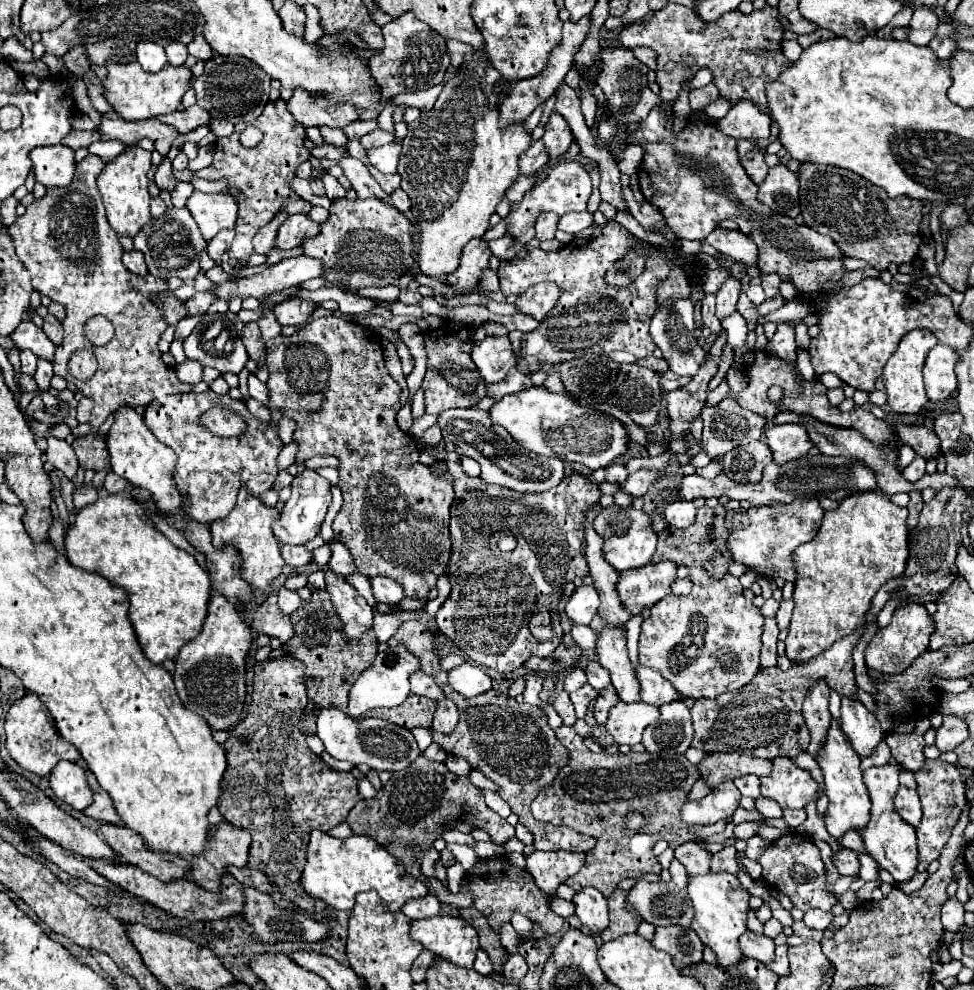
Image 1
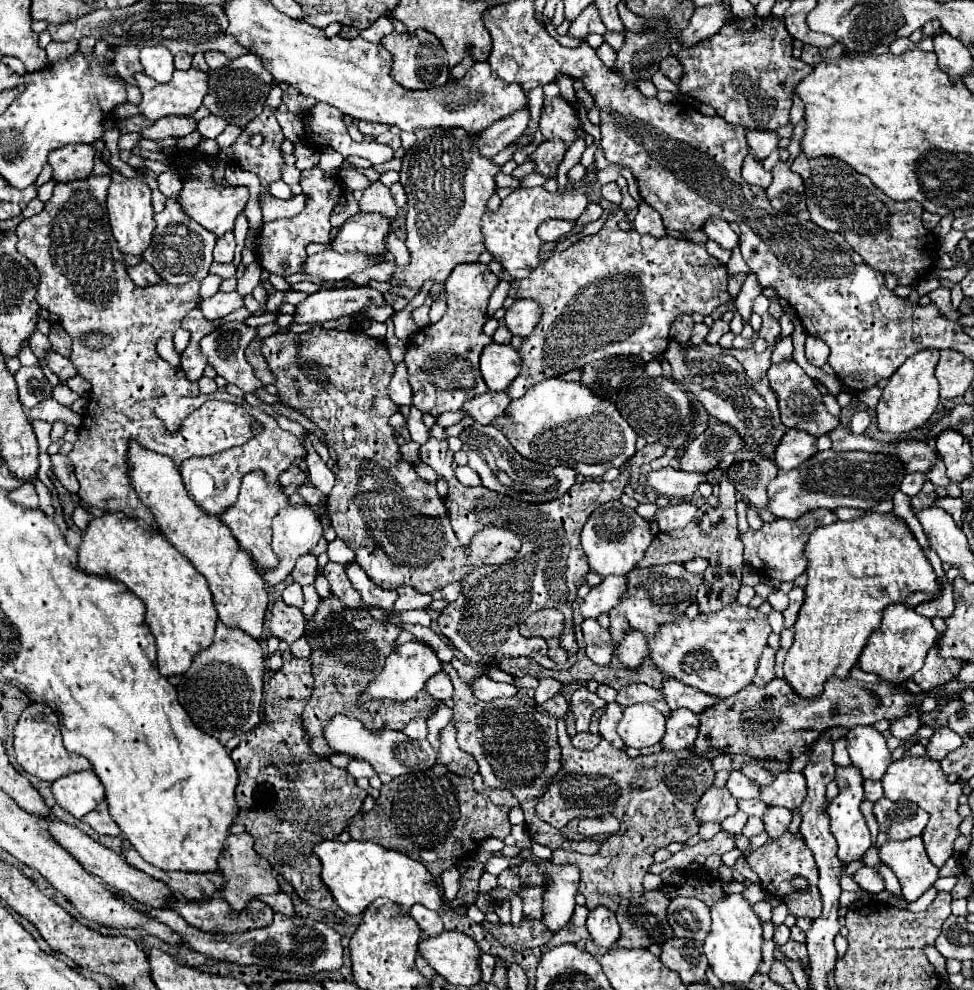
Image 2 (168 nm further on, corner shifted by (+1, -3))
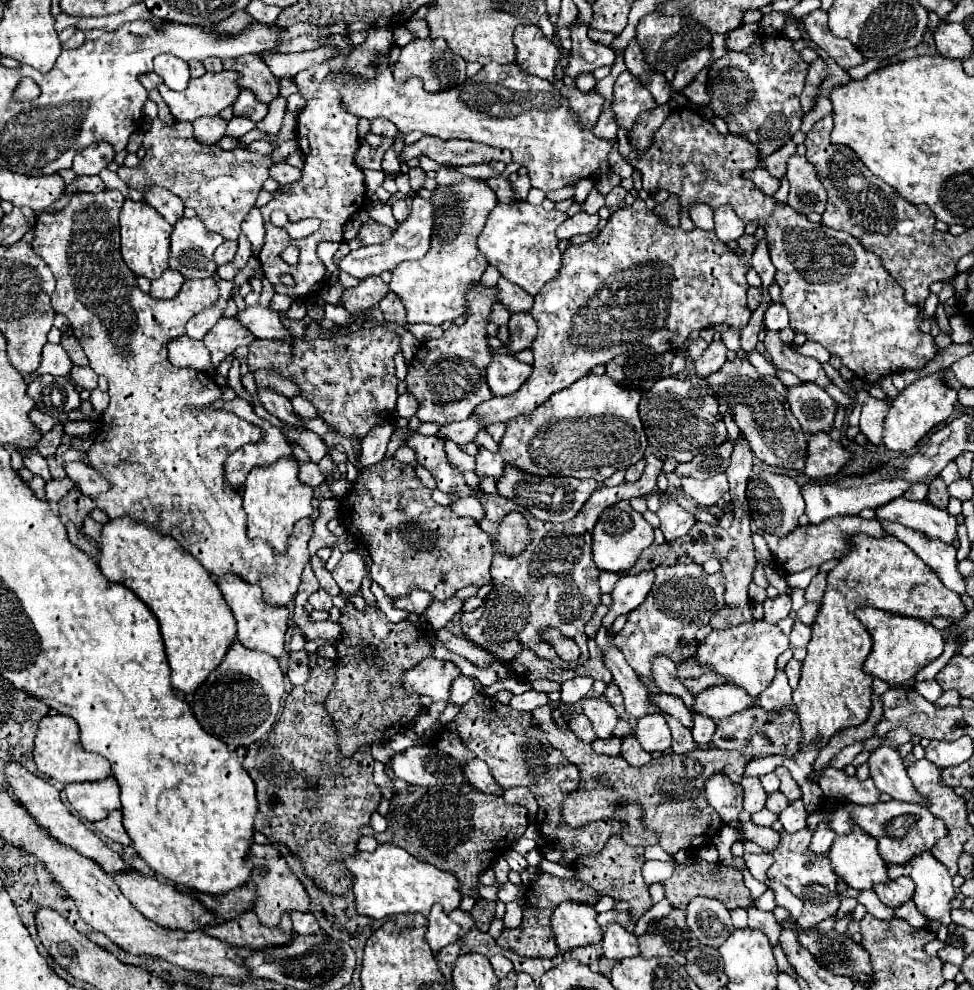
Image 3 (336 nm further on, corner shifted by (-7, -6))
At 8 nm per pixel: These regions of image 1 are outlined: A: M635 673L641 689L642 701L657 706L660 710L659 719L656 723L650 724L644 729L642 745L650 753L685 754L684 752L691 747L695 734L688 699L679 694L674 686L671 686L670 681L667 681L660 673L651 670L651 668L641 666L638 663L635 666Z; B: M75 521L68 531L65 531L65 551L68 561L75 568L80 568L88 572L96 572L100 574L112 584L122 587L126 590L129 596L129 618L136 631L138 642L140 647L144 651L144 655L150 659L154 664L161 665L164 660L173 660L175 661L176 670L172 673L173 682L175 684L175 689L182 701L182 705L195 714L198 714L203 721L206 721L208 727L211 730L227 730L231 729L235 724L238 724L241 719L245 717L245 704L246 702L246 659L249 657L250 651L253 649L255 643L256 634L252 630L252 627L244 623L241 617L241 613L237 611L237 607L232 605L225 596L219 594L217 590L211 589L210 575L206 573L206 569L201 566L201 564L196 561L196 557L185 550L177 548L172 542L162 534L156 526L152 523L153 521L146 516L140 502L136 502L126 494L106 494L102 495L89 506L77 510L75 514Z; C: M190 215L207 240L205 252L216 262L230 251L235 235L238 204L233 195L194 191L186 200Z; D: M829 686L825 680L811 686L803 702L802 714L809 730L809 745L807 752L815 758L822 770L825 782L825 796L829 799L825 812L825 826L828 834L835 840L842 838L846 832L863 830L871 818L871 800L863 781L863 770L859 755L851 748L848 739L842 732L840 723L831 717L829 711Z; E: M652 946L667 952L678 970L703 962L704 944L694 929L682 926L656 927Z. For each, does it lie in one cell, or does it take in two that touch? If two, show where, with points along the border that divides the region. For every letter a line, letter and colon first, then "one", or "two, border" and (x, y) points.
A: two, border (687, 701), (677, 699), (664, 703), (659, 707)
B: two, border (211, 589), (201, 631), (179, 650), (175, 660)
C: two, border (234, 229), (224, 228), (207, 241)
D: two, border (832, 718), (826, 729), (826, 737), (815, 753), (815, 757)
E: one

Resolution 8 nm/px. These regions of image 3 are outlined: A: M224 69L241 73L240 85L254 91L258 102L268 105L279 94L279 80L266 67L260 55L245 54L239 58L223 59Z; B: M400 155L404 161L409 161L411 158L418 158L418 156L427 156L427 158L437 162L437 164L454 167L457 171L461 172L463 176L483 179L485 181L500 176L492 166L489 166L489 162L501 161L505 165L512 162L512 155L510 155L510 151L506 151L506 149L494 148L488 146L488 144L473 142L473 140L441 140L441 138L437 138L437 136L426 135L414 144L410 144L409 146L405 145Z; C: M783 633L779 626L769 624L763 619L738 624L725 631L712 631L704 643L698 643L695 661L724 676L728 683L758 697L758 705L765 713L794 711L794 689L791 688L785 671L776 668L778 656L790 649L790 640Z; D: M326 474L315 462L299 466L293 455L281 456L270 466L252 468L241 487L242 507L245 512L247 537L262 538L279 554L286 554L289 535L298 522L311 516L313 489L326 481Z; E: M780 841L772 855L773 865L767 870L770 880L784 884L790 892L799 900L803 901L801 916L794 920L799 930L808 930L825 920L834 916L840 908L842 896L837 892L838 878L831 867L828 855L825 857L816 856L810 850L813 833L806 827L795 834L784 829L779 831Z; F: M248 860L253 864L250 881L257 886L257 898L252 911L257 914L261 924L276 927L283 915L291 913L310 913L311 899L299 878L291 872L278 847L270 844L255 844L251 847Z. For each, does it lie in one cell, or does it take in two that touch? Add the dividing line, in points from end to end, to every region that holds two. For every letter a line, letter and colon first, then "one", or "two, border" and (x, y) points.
A: one
B: two, border (487, 163), (462, 164), (455, 168)
C: two, border (778, 670), (774, 678), (758, 696)
D: two, border (300, 466), (298, 468), (298, 477), (313, 488)
E: one
F: one

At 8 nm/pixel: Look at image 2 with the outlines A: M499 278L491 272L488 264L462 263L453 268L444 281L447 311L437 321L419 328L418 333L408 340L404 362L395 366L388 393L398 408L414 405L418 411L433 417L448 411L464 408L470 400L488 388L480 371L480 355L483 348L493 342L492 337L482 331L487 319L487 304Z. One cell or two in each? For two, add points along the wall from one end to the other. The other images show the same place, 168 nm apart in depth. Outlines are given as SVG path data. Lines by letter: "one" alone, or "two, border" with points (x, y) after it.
A: two, border (404, 361), (408, 372), (408, 382), (411, 387), (412, 403)

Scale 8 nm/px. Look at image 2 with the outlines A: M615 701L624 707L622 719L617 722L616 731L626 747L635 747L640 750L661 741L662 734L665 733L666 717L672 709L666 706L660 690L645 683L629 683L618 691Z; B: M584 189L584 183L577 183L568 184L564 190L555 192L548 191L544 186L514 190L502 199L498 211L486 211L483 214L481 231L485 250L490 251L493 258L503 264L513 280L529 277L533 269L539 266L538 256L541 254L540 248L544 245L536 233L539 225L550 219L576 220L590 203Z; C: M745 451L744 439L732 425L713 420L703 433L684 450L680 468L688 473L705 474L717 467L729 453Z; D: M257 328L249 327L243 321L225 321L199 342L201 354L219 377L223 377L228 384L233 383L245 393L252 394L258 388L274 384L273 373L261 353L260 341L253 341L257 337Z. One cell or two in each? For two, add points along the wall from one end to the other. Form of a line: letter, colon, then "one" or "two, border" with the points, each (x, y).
A: two, border (624, 708), (630, 704), (647, 703), (654, 706), (665, 717)
B: one
C: one
D: two, border (252, 339), (244, 348), (244, 356), (256, 378), (264, 385)

